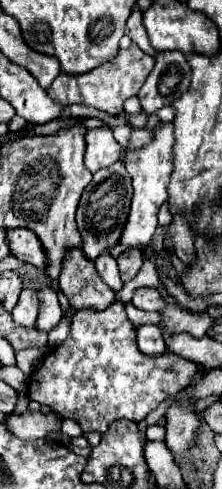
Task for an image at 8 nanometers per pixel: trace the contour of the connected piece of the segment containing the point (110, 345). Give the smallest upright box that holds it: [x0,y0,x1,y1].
[28,301,198,433]

